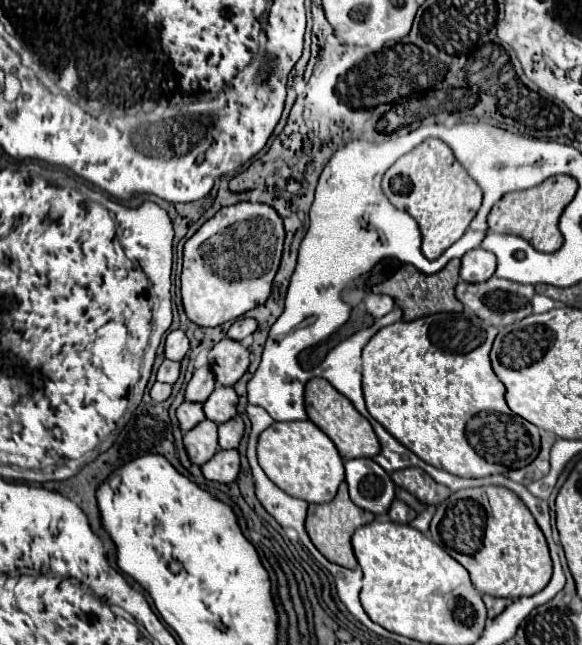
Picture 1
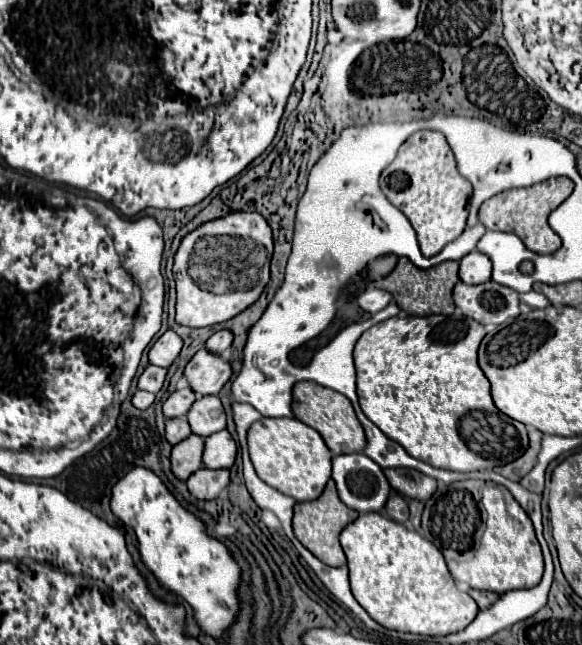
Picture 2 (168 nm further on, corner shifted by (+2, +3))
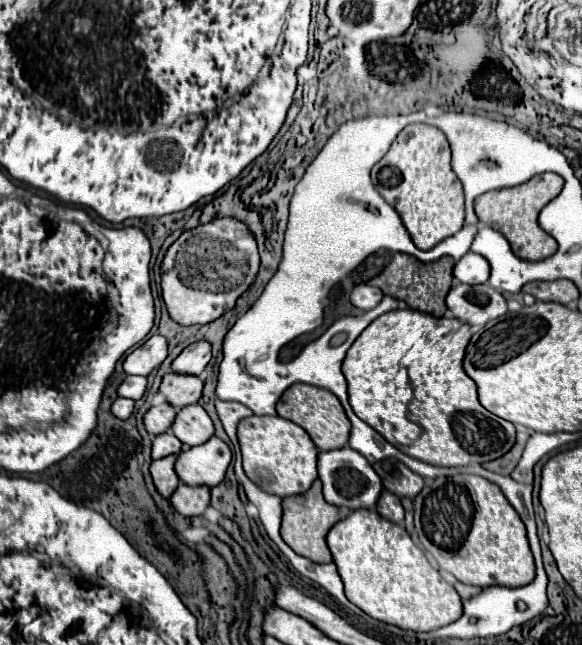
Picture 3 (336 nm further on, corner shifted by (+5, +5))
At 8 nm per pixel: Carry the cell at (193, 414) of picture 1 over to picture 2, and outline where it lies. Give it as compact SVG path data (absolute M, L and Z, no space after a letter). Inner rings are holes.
M173 418L173 420L167 420L165 422L165 438L167 438L167 442L171 446L179 444L189 434L191 434L191 430L189 430L189 424L187 424L185 418Z

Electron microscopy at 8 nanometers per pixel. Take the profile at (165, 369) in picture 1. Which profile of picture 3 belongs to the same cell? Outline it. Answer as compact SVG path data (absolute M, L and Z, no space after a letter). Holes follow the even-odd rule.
M126 376L118 388L118 396L140 400L146 392L146 386L148 386L148 380L144 376Z

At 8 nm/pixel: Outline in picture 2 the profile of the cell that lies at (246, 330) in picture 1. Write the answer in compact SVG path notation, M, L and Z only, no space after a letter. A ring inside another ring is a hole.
M219 330L219 332L215 332L215 334L205 342L203 348L205 348L207 352L211 352L211 354L221 356L221 354L231 346L231 342L233 342L231 332L229 332L229 330Z

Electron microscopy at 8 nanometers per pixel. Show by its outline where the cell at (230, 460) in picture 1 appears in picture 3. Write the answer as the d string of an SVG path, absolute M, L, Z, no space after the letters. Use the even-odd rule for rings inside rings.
M180 484L170 500L182 516L200 516L210 504L210 488Z

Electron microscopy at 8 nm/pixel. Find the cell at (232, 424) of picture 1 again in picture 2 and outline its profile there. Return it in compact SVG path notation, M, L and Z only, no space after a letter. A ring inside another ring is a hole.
M221 430L217 434L211 434L205 440L205 450L203 450L203 468L209 470L219 470L219 468L231 468L235 462L237 446L235 440L227 430Z

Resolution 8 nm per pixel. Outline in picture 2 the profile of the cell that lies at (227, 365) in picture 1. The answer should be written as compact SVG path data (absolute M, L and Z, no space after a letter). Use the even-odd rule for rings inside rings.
M199 350L185 366L183 376L187 386L197 396L219 394L223 384L231 378L231 366L223 358L215 358L215 354L207 350Z

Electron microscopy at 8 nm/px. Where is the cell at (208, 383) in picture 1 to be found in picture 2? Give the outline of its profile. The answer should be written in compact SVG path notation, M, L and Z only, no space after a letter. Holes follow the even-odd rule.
M183 388L183 390L173 392L173 394L165 400L165 404L163 404L163 416L165 416L165 420L185 416L193 402L195 402L195 394L191 394L189 388Z

